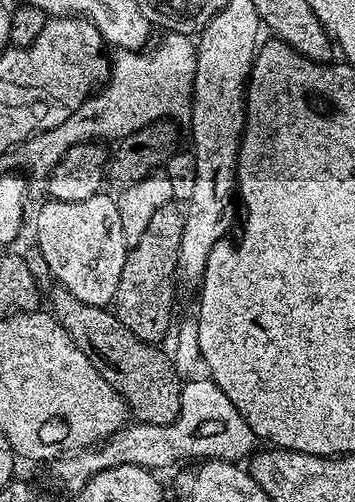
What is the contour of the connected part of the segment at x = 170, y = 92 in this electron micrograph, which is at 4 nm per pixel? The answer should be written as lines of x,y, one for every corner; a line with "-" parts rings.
171,34
166,37
165,48
159,49
152,56
142,56
142,51
124,51
115,56
111,75
106,84
79,109
69,114
65,122
53,126
48,132
41,132
31,137
22,145
23,160
31,168
50,170
59,163
59,159
69,150
69,146
86,142
118,141
151,121
166,117
167,107
174,102
174,92
178,90
183,75
194,73
195,57
193,44
186,35

